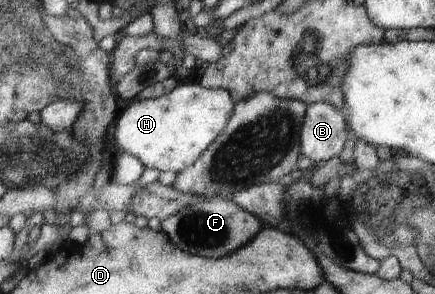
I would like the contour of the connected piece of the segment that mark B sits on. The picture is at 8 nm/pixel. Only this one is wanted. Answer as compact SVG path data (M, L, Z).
M323 102L308 104L300 124L299 154L313 162L338 157L348 138L343 116Z

